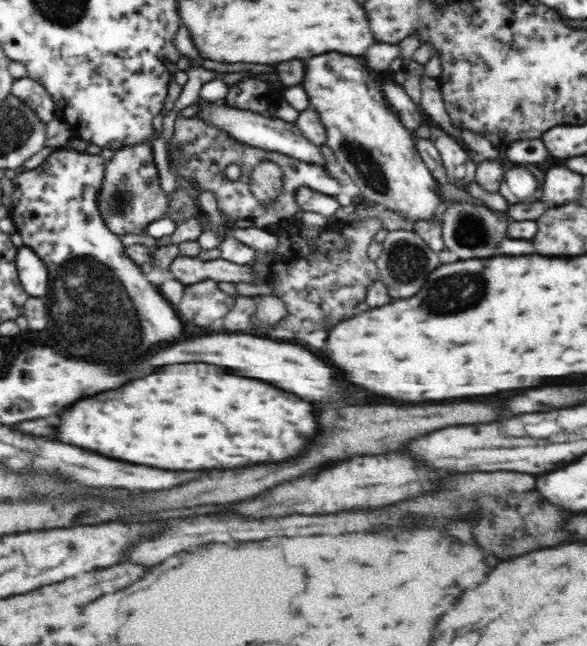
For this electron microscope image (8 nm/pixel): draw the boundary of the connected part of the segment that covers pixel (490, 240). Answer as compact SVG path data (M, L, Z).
M452 200L441 214L441 237L445 248L452 250L460 260L486 259L498 255L498 242L508 237L508 224L511 218L507 211L495 211L484 205Z

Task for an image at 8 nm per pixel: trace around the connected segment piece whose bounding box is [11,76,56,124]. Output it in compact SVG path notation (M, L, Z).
M28 76L13 79L12 92L24 104L28 104L34 113L46 124L56 118L56 104L40 83Z

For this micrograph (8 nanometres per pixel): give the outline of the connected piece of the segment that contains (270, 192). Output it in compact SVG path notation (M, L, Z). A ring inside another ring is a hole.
M266 161L254 166L250 176L250 191L260 203L267 205L273 201L281 193L282 187L283 172L277 164Z

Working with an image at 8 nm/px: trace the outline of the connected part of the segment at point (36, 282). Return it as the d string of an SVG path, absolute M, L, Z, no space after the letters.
M23 245L16 254L16 268L22 288L29 296L43 297L49 292L46 263L30 248Z

